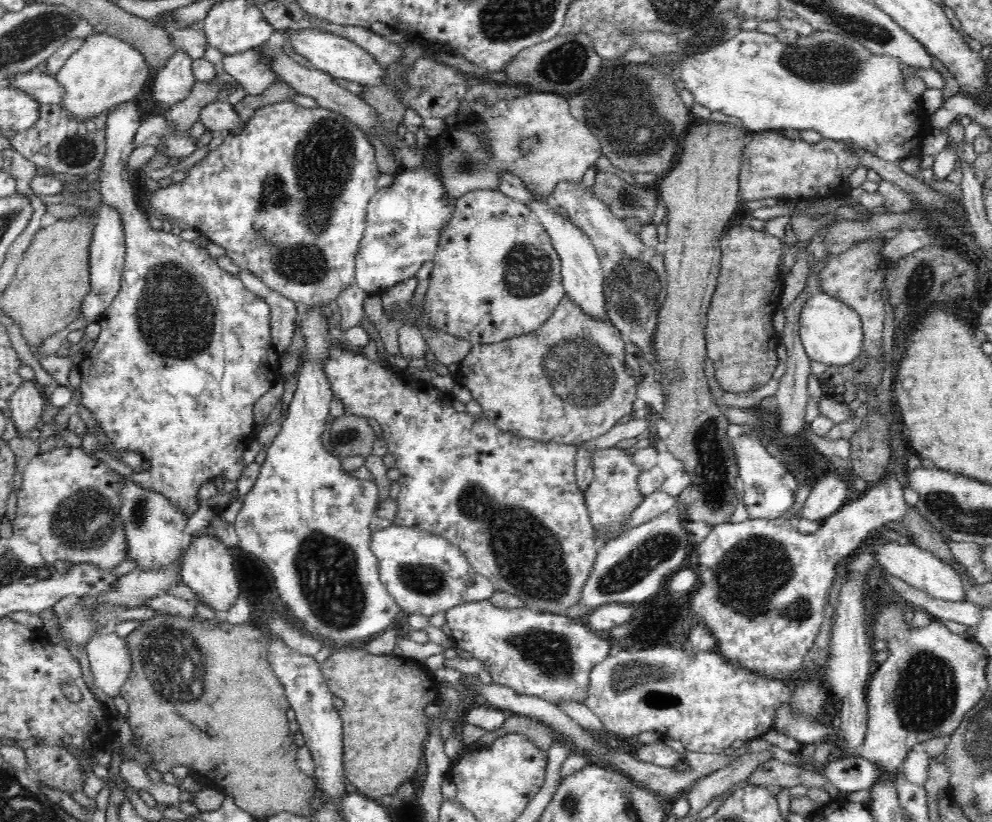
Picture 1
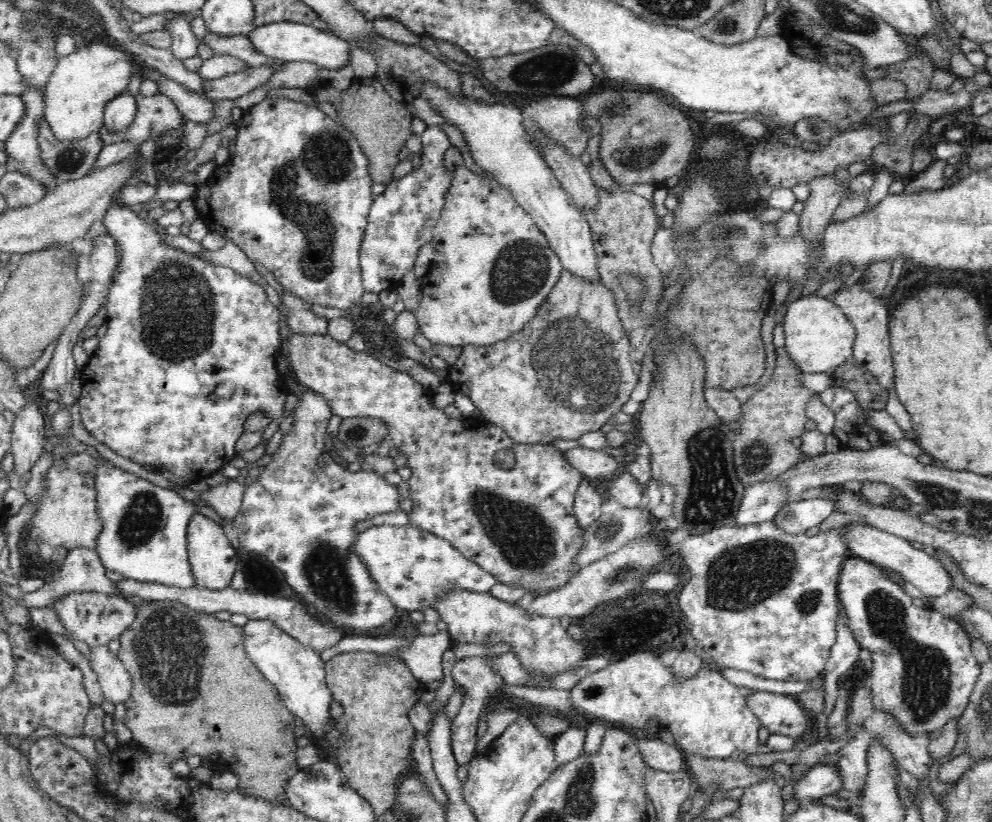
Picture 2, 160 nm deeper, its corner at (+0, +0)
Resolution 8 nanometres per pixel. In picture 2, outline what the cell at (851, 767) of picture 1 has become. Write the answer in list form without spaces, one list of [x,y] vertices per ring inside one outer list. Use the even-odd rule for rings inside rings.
[[[817,764],[794,786],[795,800],[821,799],[844,789],[844,775],[836,764]]]

